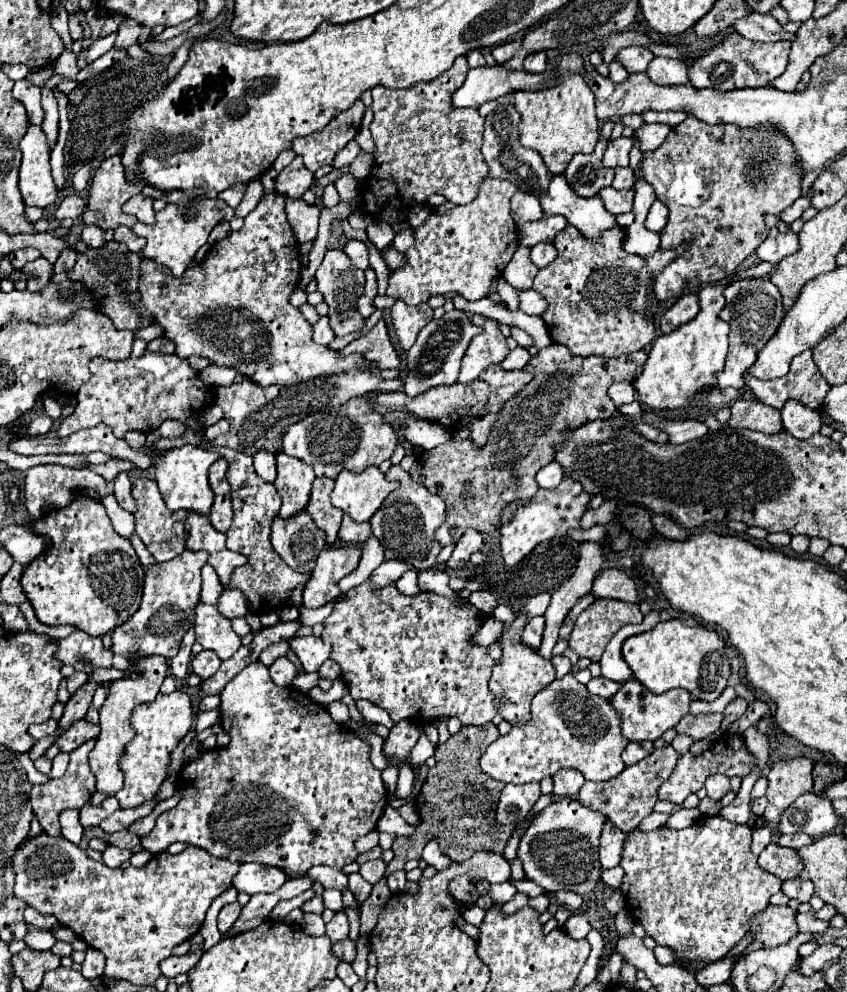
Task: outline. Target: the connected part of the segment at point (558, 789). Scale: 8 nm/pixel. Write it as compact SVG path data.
M562 769L552 779L554 779L554 795L558 795L558 797L574 797L574 795L578 795L578 791L580 791L580 787L584 783L582 773L578 773L574 769Z

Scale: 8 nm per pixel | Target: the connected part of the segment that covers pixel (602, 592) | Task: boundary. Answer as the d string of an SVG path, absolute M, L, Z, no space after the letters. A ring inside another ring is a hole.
M604 569L600 575L594 579L592 585L592 595L594 597L612 597L628 603L638 601L638 591L634 581L620 569Z

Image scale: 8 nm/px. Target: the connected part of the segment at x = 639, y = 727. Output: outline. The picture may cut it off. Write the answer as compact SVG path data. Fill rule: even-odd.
M628 679L626 683L622 683L618 693L614 697L610 697L608 701L610 701L610 705L614 705L614 709L620 715L622 735L634 743L642 743L646 739L650 739L650 741L660 739L664 731L676 727L680 723L680 719L684 715L688 715L688 711L690 711L690 693L686 693L684 689L670 689L662 695L654 695L642 683L634 681L634 679Z

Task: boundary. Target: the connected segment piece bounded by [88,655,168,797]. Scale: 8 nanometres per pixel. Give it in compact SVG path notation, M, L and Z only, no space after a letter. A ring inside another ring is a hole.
M152 655L152 657L140 657L136 659L136 671L142 673L140 679L118 679L112 683L112 689L100 709L100 735L96 737L96 745L90 751L90 769L96 775L96 793L102 793L104 797L114 797L124 783L124 773L120 769L122 753L130 739L134 739L134 729L130 727L130 715L136 705L154 701L164 677L168 675L168 663L164 657Z

